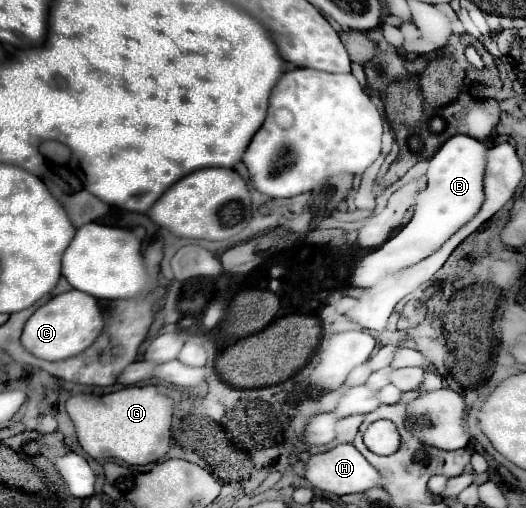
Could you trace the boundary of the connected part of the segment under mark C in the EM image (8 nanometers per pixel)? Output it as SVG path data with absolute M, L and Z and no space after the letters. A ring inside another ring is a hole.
M70 290L64 294L58 294L50 298L44 306L40 306L26 322L24 332L22 332L22 346L42 358L42 360L64 360L70 356L76 356L84 352L100 334L102 330L102 310L96 302L96 298L80 292L80 290Z

